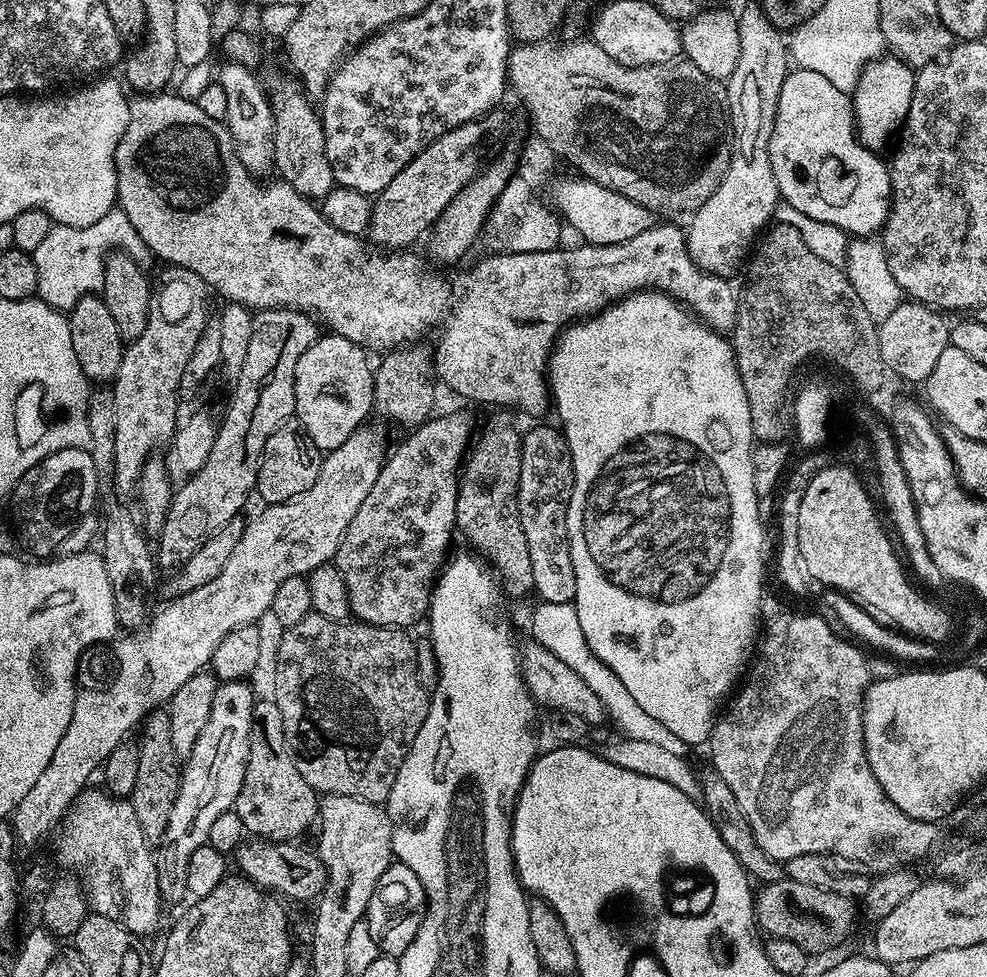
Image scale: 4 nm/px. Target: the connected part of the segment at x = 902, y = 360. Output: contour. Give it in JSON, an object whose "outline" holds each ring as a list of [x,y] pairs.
{"outline":[[[902,302],[878,325],[878,350],[882,350],[882,362],[889,373],[901,376],[912,384],[923,385],[934,374],[934,366],[942,350],[950,347],[950,324],[939,311],[927,304]]]}

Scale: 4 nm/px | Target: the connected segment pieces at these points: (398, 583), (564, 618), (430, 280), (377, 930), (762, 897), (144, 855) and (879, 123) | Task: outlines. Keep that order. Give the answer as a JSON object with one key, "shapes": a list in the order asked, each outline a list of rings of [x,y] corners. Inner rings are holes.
{"shapes":[[[[448,412],[445,416],[436,414],[407,435],[393,452],[391,449],[380,467],[378,482],[370,486],[370,494],[366,494],[362,506],[358,506],[354,518],[350,518],[350,526],[346,526],[344,531],[344,541],[334,557],[342,582],[346,582],[351,615],[365,624],[405,630],[427,617],[436,578],[450,556],[448,547],[452,544],[452,532],[454,536],[457,531],[456,489],[466,453],[474,440],[472,416],[468,412]]],[[[539,603],[538,608],[532,616],[533,641],[544,645],[562,662],[574,670],[576,674],[590,688],[594,694],[598,695],[602,702],[605,715],[614,722],[615,726],[621,731],[623,737],[641,739],[642,742],[663,746],[665,751],[670,751],[673,755],[686,758],[692,750],[692,746],[679,738],[678,734],[673,734],[658,718],[653,718],[638,702],[630,695],[630,690],[626,690],[621,679],[608,666],[593,653],[589,644],[582,634],[582,628],[578,622],[577,610],[573,603]]],[[[164,90],[159,94],[140,94],[131,101],[130,104],[130,122],[126,126],[126,134],[122,134],[122,138],[118,142],[118,146],[116,147],[116,198],[118,201],[118,206],[128,218],[130,218],[130,222],[134,226],[134,230],[138,230],[138,238],[142,238],[142,242],[146,247],[148,247],[149,253],[153,257],[156,256],[160,260],[165,260],[166,263],[172,264],[171,266],[175,266],[176,268],[185,268],[186,271],[192,272],[197,276],[200,280],[204,281],[205,284],[208,285],[209,289],[213,293],[221,292],[222,295],[225,296],[224,300],[228,302],[235,302],[237,304],[244,305],[249,310],[263,310],[266,308],[299,308],[300,311],[308,313],[309,316],[315,318],[321,325],[324,324],[325,329],[331,330],[335,335],[341,336],[342,338],[346,338],[350,342],[354,342],[355,344],[359,344],[363,346],[365,349],[371,350],[373,353],[380,352],[379,354],[387,353],[389,350],[395,350],[397,348],[402,348],[405,346],[413,345],[415,342],[420,342],[420,340],[424,336],[424,331],[427,328],[434,328],[440,325],[441,332],[440,337],[436,340],[436,348],[434,347],[434,367],[436,370],[436,375],[438,377],[439,383],[441,385],[444,384],[449,388],[452,392],[457,392],[460,396],[465,396],[468,400],[473,400],[476,404],[496,404],[492,406],[499,406],[504,410],[517,410],[516,408],[521,408],[524,412],[529,412],[532,416],[540,416],[544,411],[549,411],[550,408],[550,381],[546,375],[548,371],[548,362],[552,355],[553,347],[558,339],[558,337],[563,333],[565,327],[575,321],[582,320],[585,318],[591,318],[596,315],[598,312],[603,312],[605,308],[608,307],[609,304],[615,304],[629,296],[634,292],[643,292],[645,290],[655,290],[658,292],[663,292],[664,295],[672,297],[673,301],[679,302],[685,306],[687,306],[699,319],[703,320],[708,327],[713,328],[715,332],[721,334],[731,333],[732,326],[736,322],[736,297],[738,295],[737,289],[734,287],[731,288],[728,285],[729,281],[725,279],[723,276],[716,276],[712,272],[704,272],[702,269],[692,261],[692,255],[688,253],[688,238],[683,227],[679,228],[676,224],[660,224],[660,222],[653,223],[651,228],[644,228],[641,232],[636,233],[634,238],[630,238],[626,241],[625,244],[590,244],[587,242],[581,243],[579,246],[581,248],[572,248],[568,249],[567,246],[561,246],[555,248],[554,250],[546,250],[545,252],[500,252],[499,254],[495,254],[496,256],[490,256],[486,260],[480,260],[476,265],[473,266],[469,272],[464,272],[461,276],[447,276],[447,271],[437,270],[435,267],[432,268],[424,268],[424,260],[420,256],[415,256],[415,251],[412,250],[388,250],[388,251],[380,251],[373,250],[361,237],[351,236],[350,234],[342,234],[342,230],[334,230],[334,226],[330,226],[330,222],[326,222],[326,218],[321,214],[319,207],[313,201],[309,200],[306,196],[300,196],[298,194],[298,190],[294,190],[294,186],[290,186],[284,180],[279,178],[273,179],[273,184],[264,184],[268,182],[261,182],[257,177],[253,176],[252,173],[246,170],[246,166],[242,166],[242,162],[238,162],[238,154],[234,150],[234,142],[230,138],[230,134],[228,133],[228,126],[222,120],[215,120],[214,118],[209,118],[203,112],[203,110],[198,110],[198,106],[196,105],[195,99],[189,98],[188,100],[184,96],[171,96],[171,91]]],[[[393,862],[386,874],[378,878],[378,886],[374,890],[372,901],[368,904],[366,921],[370,934],[379,941],[379,951],[386,956],[400,957],[410,946],[410,942],[414,942],[427,909],[428,899],[418,874],[414,874],[410,866]]],[[[787,878],[774,884],[764,884],[755,897],[756,924],[768,931],[769,937],[777,936],[794,942],[809,954],[828,952],[836,948],[852,932],[858,920],[858,904],[851,895],[832,892],[831,887],[819,888],[806,882],[794,882]]],[[[85,788],[68,809],[58,828],[56,860],[79,877],[95,915],[110,918],[137,934],[152,932],[160,924],[162,897],[150,841],[142,834],[131,803],[97,788]]],[[[881,54],[864,67],[856,83],[856,91],[851,93],[852,112],[856,116],[856,134],[871,152],[883,153],[883,148],[888,143],[891,145],[894,137],[904,127],[915,81],[916,72],[913,68],[891,54]]]]}

